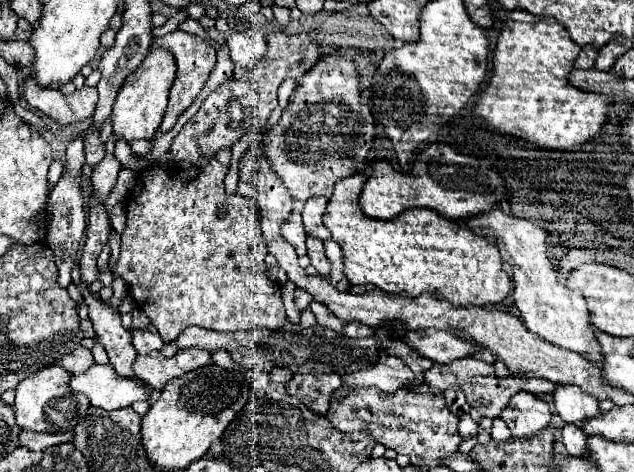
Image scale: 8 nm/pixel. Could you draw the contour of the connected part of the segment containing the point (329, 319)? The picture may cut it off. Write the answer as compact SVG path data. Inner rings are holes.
M311 302L309 310L315 314L319 326L331 328L331 330L335 330L335 332L341 334L341 330L343 330L345 324L343 324L343 322L341 322L341 320L339 320L331 310L329 310L329 308L325 308L325 304L321 304L321 302Z

